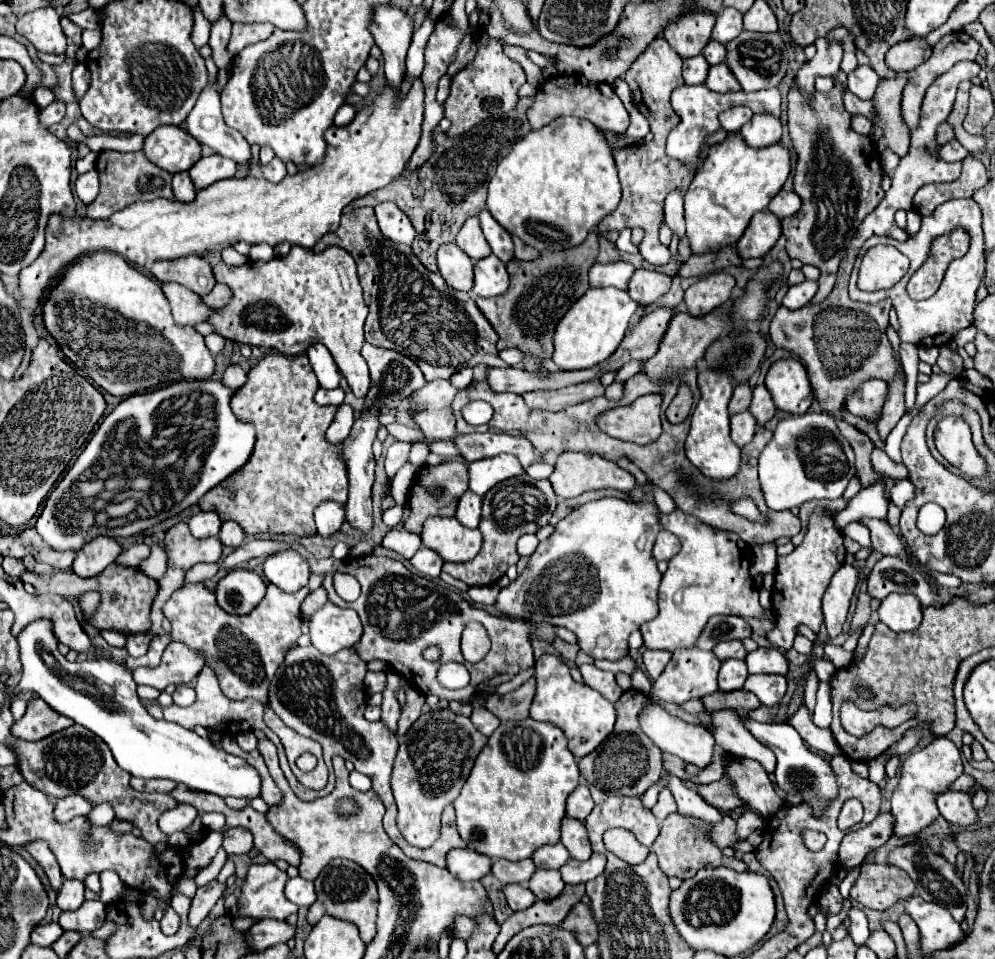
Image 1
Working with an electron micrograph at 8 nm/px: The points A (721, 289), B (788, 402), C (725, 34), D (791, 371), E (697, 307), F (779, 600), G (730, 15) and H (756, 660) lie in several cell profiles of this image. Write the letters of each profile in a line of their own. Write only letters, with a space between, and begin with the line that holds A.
A E
B D
C G
F
H

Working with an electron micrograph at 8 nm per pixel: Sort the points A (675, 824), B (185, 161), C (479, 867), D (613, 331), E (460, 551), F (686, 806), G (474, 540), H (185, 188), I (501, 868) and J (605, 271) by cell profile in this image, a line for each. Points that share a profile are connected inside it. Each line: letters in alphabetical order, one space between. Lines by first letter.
A
B
C
D
E G
F
H
I
J

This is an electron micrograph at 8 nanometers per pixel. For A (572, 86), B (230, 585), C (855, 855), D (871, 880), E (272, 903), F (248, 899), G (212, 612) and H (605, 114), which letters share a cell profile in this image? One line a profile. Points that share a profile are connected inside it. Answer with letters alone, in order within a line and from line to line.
A H
B
C
D
E F
G

